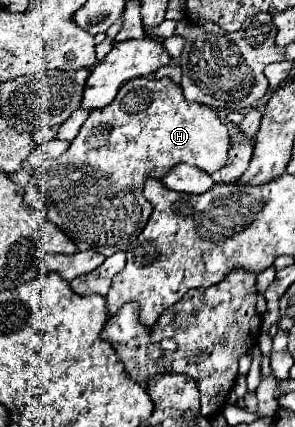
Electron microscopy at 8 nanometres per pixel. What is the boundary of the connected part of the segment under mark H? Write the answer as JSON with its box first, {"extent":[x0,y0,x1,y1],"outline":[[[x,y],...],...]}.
{"extent":[25,77,229,257],"outline":[[[137,77],[127,81],[119,89],[111,105],[95,109],[87,117],[83,127],[79,129],[79,135],[71,141],[71,147],[59,159],[31,173],[31,181],[27,183],[25,193],[27,189],[37,189],[43,205],[47,207],[49,221],[57,225],[67,237],[71,237],[79,251],[93,249],[109,257],[115,251],[127,249],[127,245],[135,241],[135,233],[139,235],[143,231],[151,215],[151,205],[143,197],[145,179],[149,177],[161,179],[163,173],[169,173],[179,163],[195,165],[211,175],[213,171],[225,165],[227,151],[229,151],[227,127],[213,113],[213,109],[189,103],[183,97],[179,85],[173,83],[169,77],[163,79]]]}

